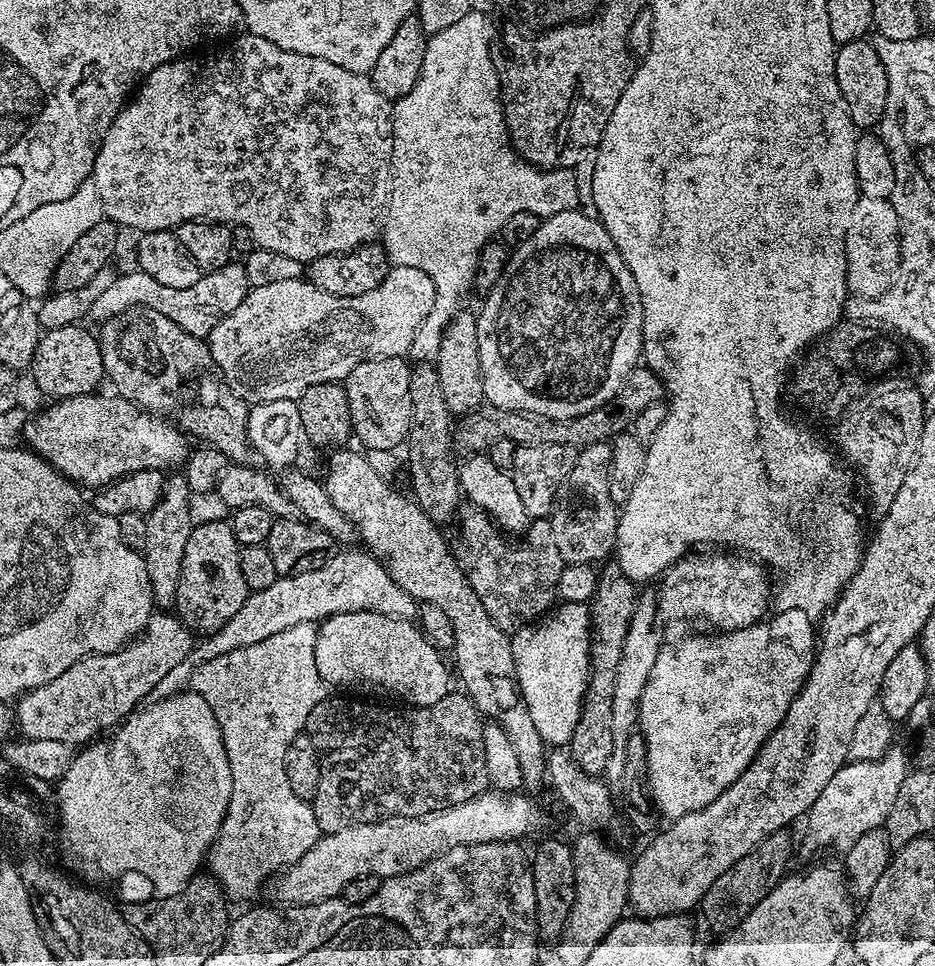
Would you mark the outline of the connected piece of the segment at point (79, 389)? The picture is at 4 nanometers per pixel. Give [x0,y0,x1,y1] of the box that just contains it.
[30,324,105,401]

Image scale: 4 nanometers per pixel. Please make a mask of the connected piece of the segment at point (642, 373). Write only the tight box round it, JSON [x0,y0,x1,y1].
[454,366,666,454]

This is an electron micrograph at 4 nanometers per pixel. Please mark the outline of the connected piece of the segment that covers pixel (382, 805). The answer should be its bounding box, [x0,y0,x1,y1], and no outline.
[306,690,490,833]

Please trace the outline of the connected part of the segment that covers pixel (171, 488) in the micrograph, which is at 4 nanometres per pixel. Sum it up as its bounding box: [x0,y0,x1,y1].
[142,474,194,610]

